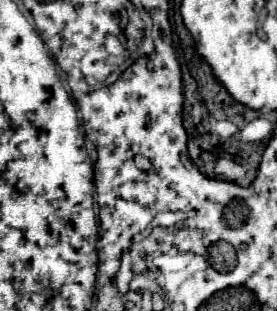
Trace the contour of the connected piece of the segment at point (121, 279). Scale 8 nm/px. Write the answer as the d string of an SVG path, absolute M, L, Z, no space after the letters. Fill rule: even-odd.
M126 250L126 252L122 254L120 270L118 270L118 274L116 274L115 277L116 284L118 284L118 290L120 290L122 294L128 292L128 284L130 284L130 280L132 280L132 262L130 260L130 252Z

